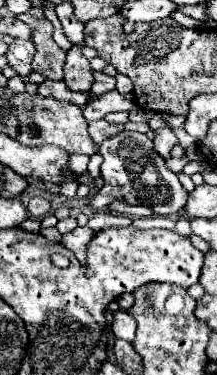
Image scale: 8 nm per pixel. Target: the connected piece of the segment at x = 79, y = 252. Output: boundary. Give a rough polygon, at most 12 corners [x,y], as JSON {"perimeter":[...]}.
{"perimeter":[[76,227],[62,237],[68,247],[84,261],[86,247],[94,237],[90,227]]}

